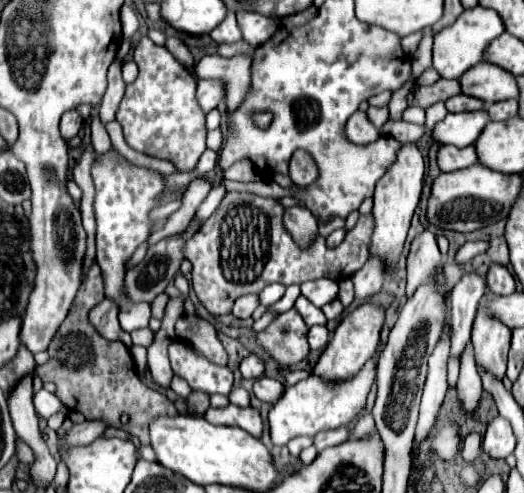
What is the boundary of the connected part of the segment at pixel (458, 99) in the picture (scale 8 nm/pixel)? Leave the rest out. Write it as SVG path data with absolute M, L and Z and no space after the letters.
M461 92L461 94L445 100L445 106L449 112L465 112L465 110L481 110L483 102L479 98L471 98Z

